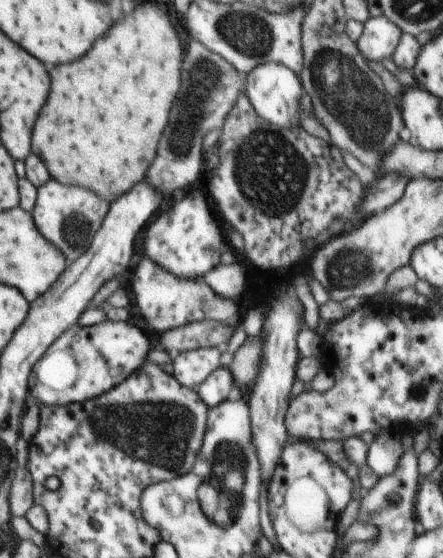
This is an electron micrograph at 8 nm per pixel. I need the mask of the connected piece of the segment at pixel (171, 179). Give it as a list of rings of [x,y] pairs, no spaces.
[[[191,36],[180,74],[181,88],[173,102],[169,124],[163,130],[157,158],[153,160],[145,176],[145,180],[149,180],[149,186],[163,194],[163,198],[169,198],[175,188],[191,186],[197,180],[201,172],[203,137],[213,128],[222,128],[237,97],[245,93],[246,88],[245,74],[240,74],[222,56],[210,51]]]

